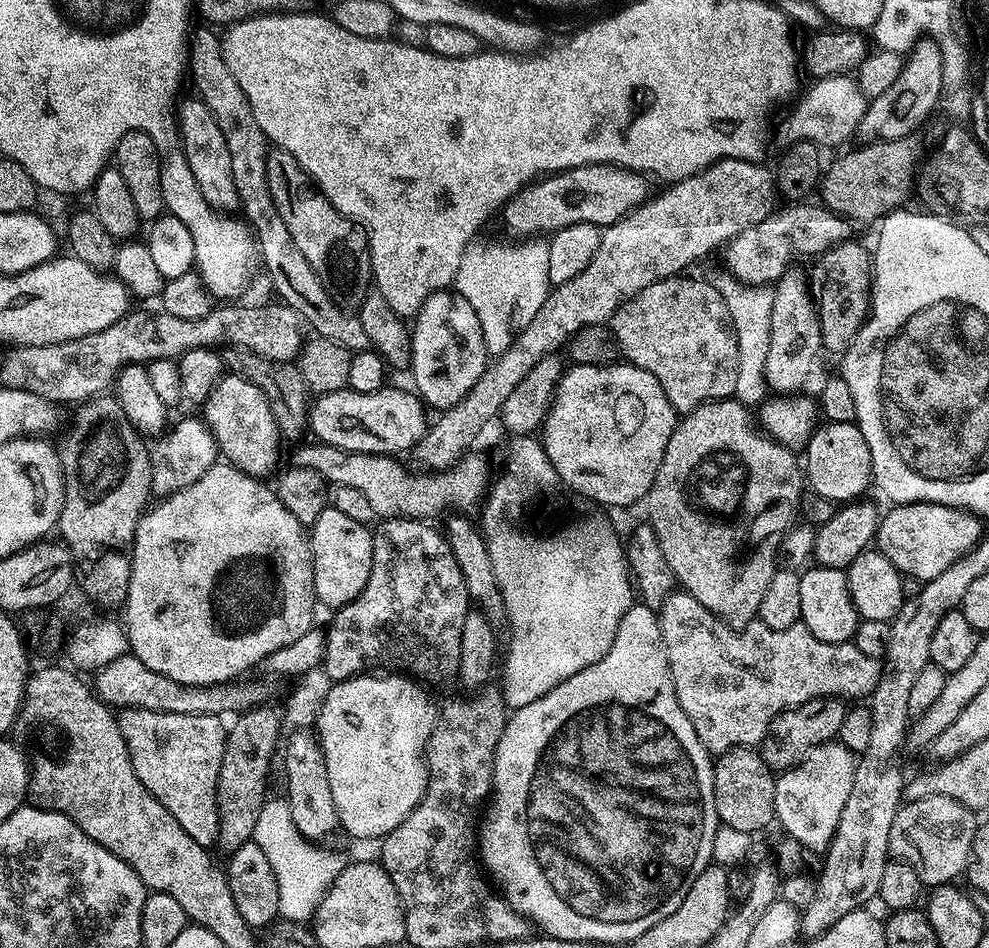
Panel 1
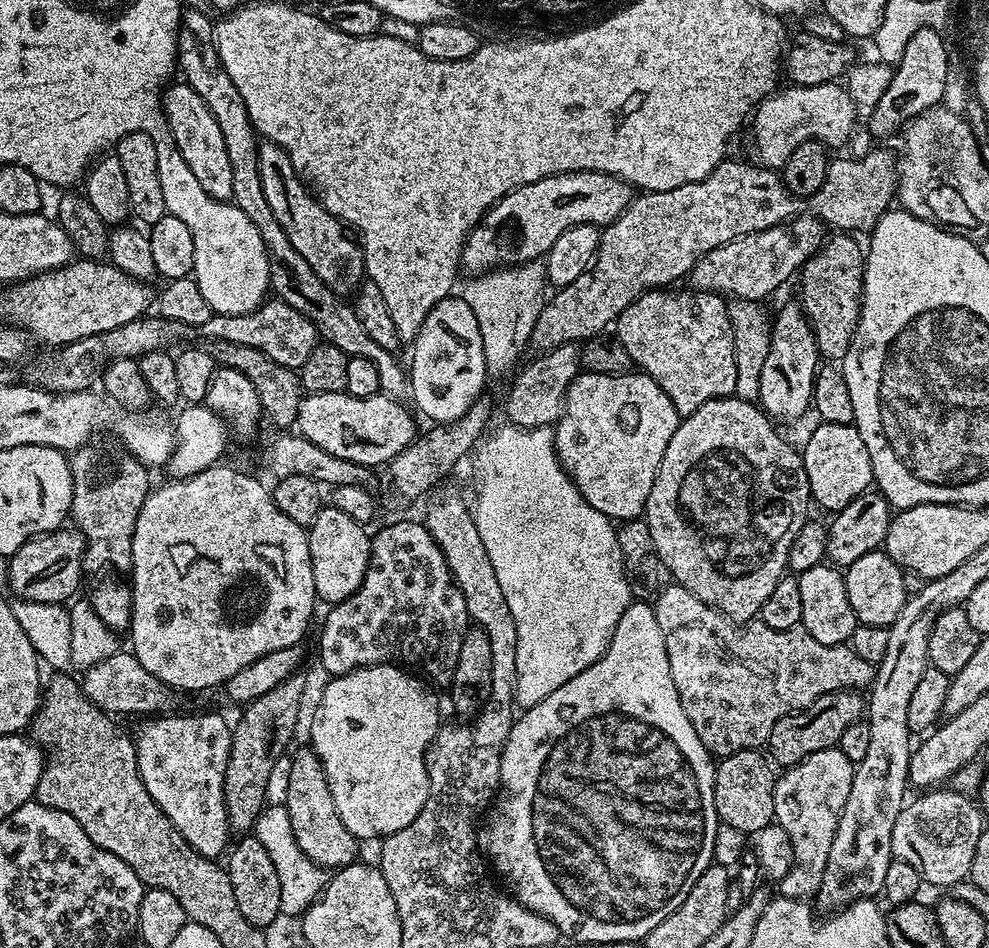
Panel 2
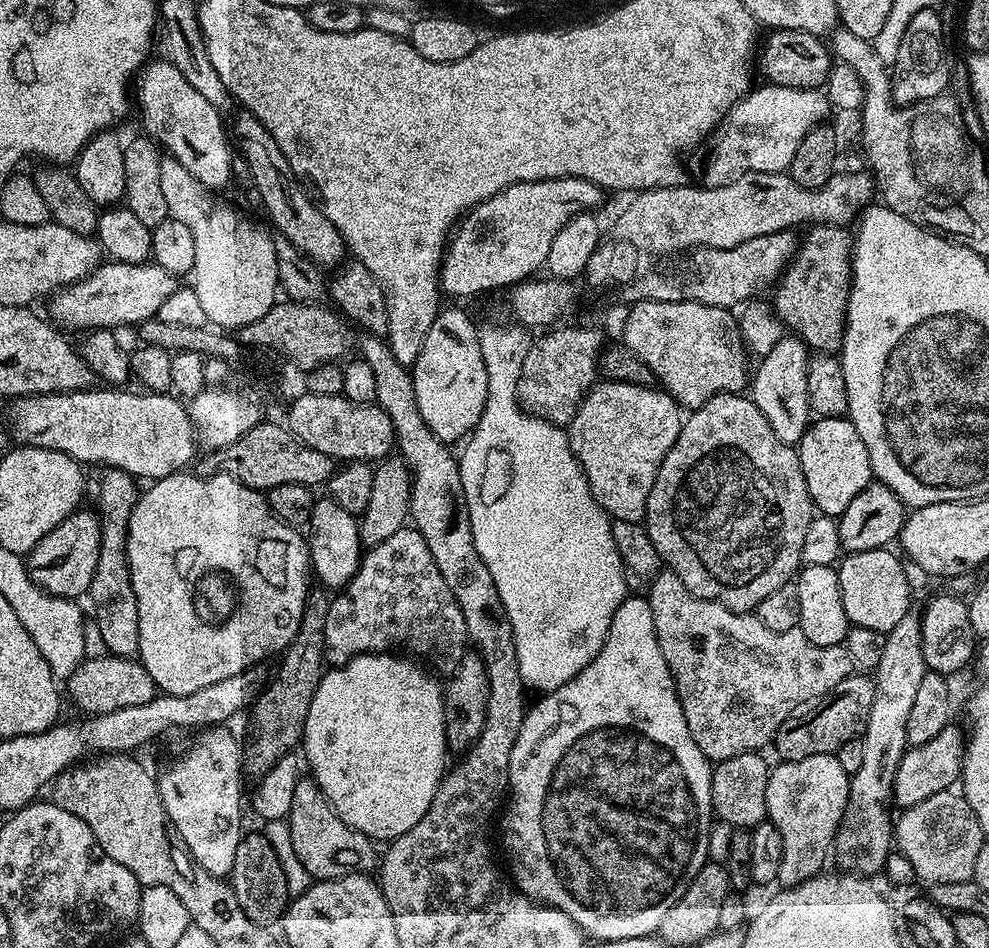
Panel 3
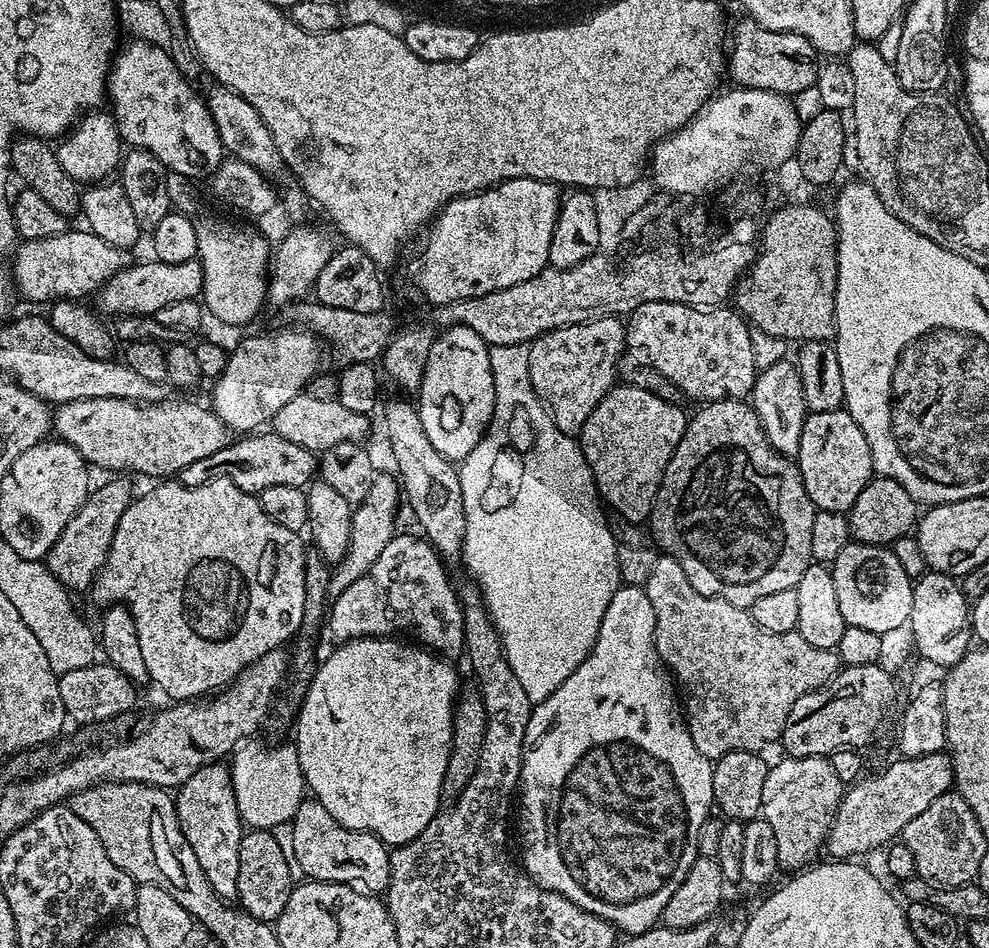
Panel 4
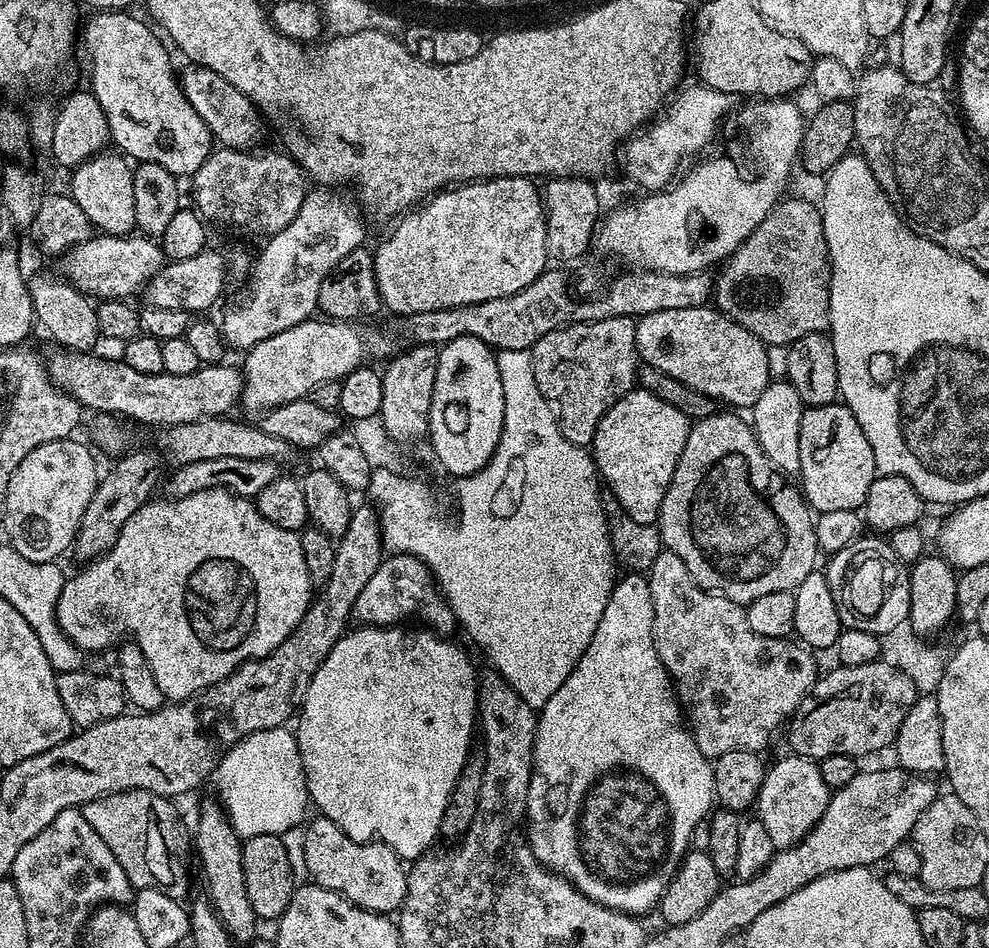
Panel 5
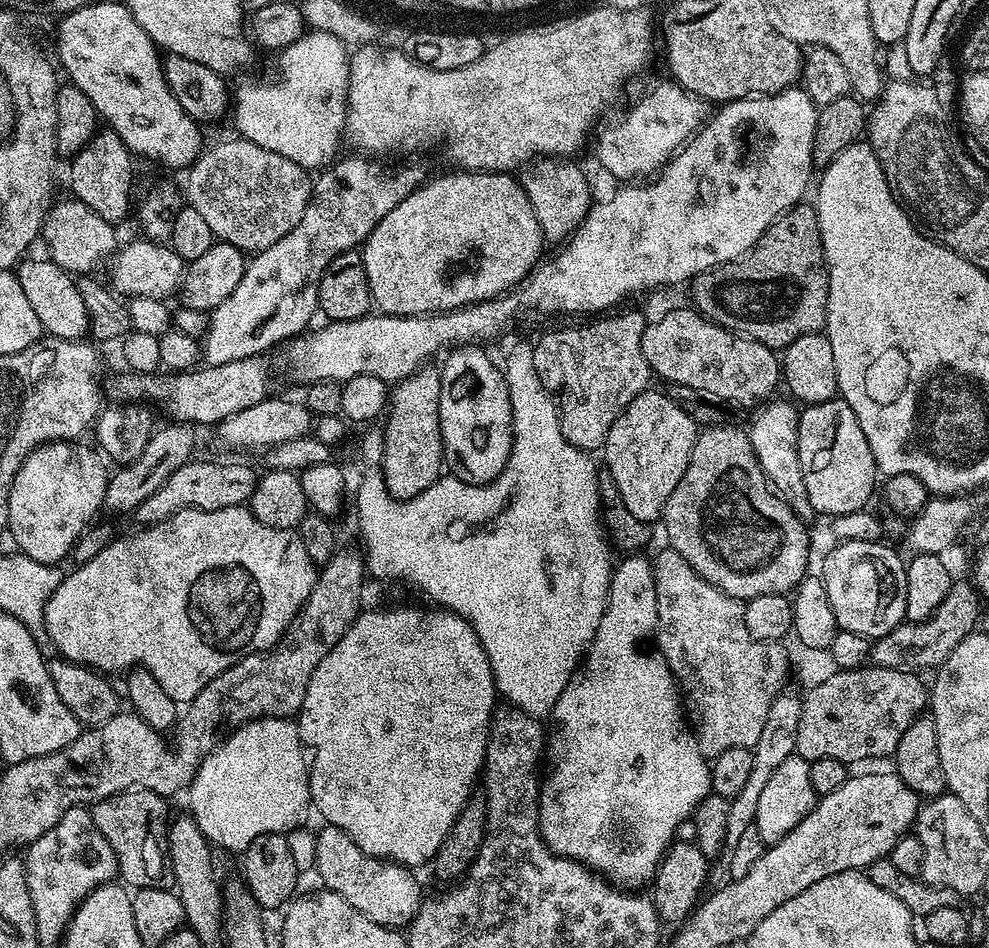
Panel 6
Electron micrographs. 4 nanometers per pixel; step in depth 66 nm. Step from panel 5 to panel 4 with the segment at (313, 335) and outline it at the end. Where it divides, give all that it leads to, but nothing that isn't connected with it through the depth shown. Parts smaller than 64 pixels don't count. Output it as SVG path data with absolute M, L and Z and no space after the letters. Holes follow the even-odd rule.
M307 330L295 331L248 336L231 349L226 370L215 377L210 408L233 433L252 434L263 429L321 371L321 341Z

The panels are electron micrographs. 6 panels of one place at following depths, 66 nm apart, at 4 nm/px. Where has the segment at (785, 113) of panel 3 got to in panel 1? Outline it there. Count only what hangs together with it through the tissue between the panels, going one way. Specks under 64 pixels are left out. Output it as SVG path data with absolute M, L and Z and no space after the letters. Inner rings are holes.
M851 75L826 76L813 84L816 85L804 97L801 95L795 101L796 109L789 114L788 120L780 124L780 132L785 136L785 141L797 144L800 140L805 140L817 146L825 146L824 144L844 144L848 139L852 140L868 109L869 97L864 95Z

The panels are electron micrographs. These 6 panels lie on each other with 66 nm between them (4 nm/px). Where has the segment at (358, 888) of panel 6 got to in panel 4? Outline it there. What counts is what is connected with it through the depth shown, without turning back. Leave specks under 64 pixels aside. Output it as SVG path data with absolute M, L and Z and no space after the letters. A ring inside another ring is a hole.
M305 798L292 819L294 858L309 880L351 884L369 894L387 893L392 857L389 845L369 832L355 832L330 818L330 810L314 798Z

